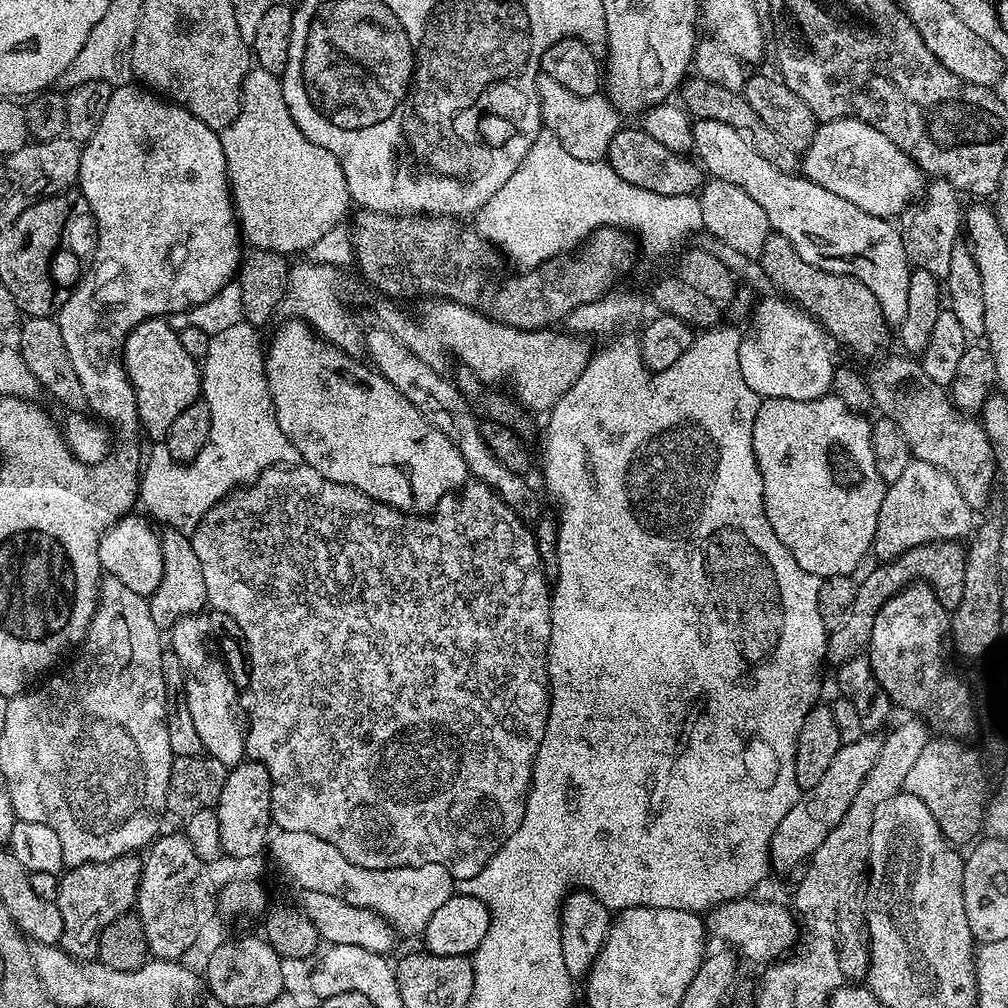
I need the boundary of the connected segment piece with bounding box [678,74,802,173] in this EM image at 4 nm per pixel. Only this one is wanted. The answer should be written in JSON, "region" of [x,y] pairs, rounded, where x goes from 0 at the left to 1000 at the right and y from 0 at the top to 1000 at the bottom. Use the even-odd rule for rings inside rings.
{"region":[[[687,73],[675,84],[673,95],[676,95],[674,98],[683,114],[690,119],[720,121],[720,125],[732,129],[732,133],[736,133],[738,140],[748,145],[748,149],[752,149],[752,153],[756,153],[756,157],[760,157],[764,165],[772,165],[772,169],[784,172],[789,172],[795,166],[796,159],[791,148],[776,141],[776,137],[772,137],[772,133],[768,133],[768,129],[764,129],[764,125],[760,125],[760,121],[752,117],[748,105],[744,105],[744,101],[740,101],[740,97],[734,91],[720,89],[720,85],[712,85],[700,77]]]}

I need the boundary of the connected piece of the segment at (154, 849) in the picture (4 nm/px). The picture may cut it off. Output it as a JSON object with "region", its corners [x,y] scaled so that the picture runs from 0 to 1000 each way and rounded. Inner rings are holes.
{"region":[[[178,824],[163,828],[156,828],[146,842],[147,850],[142,850],[133,904],[141,915],[148,945],[156,952],[178,953],[182,944],[189,942],[210,908],[215,908],[216,895],[202,862],[203,854],[192,847],[187,832]]]}

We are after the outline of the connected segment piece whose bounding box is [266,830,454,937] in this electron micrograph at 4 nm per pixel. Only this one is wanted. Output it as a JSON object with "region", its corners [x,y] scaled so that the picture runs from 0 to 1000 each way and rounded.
{"region":[[[274,823],[269,826],[264,838],[265,844],[270,844],[270,853],[295,877],[295,882],[303,885],[316,883],[319,887],[331,887],[331,891],[339,891],[339,895],[347,895],[351,899],[357,899],[375,908],[388,917],[398,930],[420,926],[423,915],[436,903],[450,887],[450,870],[445,867],[444,861],[438,857],[420,857],[410,861],[364,861],[347,855],[334,843],[327,839],[313,827],[304,827],[304,823]]]}

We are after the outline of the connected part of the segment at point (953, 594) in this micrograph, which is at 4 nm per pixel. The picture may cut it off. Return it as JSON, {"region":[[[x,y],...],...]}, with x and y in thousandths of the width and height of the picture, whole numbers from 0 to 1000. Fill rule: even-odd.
{"region":[[[932,536],[901,546],[886,556],[870,559],[870,563],[859,568],[857,576],[854,574],[850,578],[843,605],[839,605],[839,609],[835,609],[833,616],[821,627],[820,658],[822,655],[825,661],[832,661],[838,659],[843,652],[856,648],[861,641],[865,614],[869,612],[869,607],[884,591],[906,578],[907,573],[923,580],[937,603],[947,604],[954,593],[954,581],[957,577],[957,550],[957,543],[951,537]]]}

